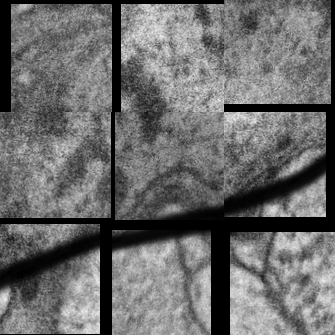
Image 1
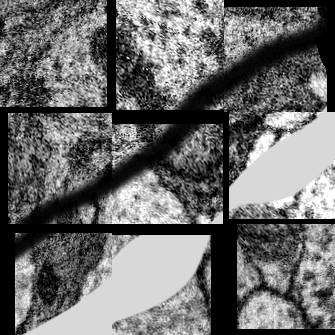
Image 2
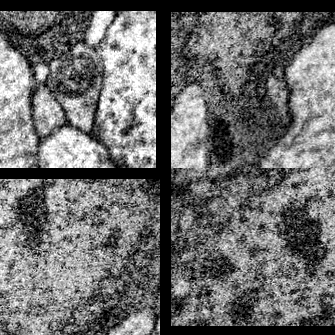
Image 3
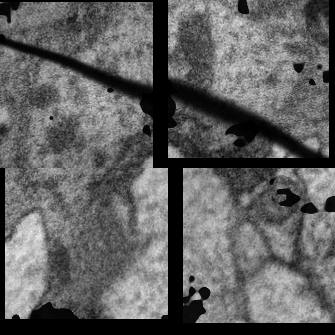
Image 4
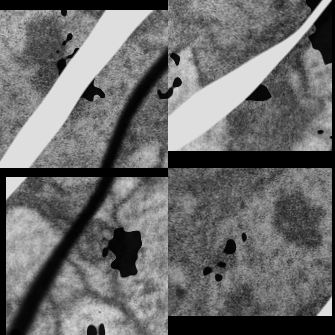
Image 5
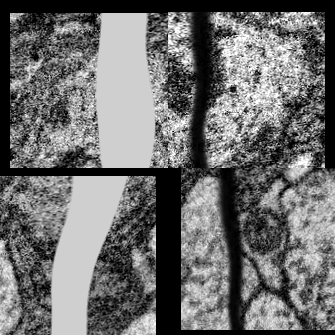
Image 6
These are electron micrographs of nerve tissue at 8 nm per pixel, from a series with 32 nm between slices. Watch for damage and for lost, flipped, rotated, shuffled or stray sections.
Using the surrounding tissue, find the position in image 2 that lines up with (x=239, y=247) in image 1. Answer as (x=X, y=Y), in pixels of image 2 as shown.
(x=265, y=269)

